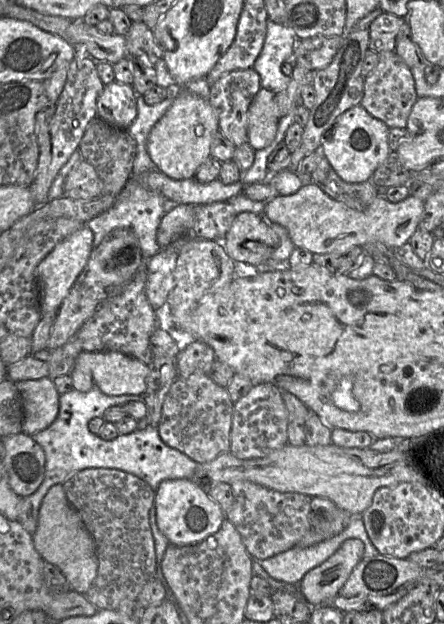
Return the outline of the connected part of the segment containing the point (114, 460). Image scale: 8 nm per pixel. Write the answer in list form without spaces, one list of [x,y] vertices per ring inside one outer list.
[[[95,385],[88,392],[73,389],[60,395],[57,418],[48,428],[31,435],[32,439],[44,450],[45,477],[33,494],[21,500],[18,521],[29,534],[33,535],[36,531],[40,505],[50,487],[59,483],[63,484],[74,473],[84,469],[119,469],[144,480],[154,491],[163,480],[192,477],[198,463],[179,450],[166,445],[160,438],[157,427],[148,425],[143,430],[118,435],[111,441],[105,441],[90,432],[89,421],[96,417],[103,417],[107,408],[124,405],[130,401],[143,400],[144,395],[106,395]]]

